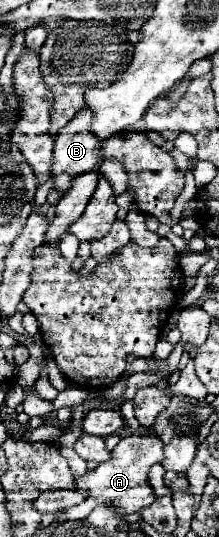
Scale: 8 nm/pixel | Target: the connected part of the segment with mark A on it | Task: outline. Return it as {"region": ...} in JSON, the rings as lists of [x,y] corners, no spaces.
{"region":[[[129,435],[123,437],[117,447],[111,453],[111,459],[105,463],[99,463],[95,471],[87,471],[81,477],[75,477],[75,489],[85,495],[85,501],[81,505],[69,507],[63,515],[59,515],[55,521],[71,521],[71,519],[85,519],[91,509],[95,509],[97,503],[105,503],[117,509],[117,513],[137,513],[143,507],[153,503],[153,489],[149,489],[147,473],[153,463],[161,461],[163,457],[163,441],[159,437],[141,437],[141,435]]]}

